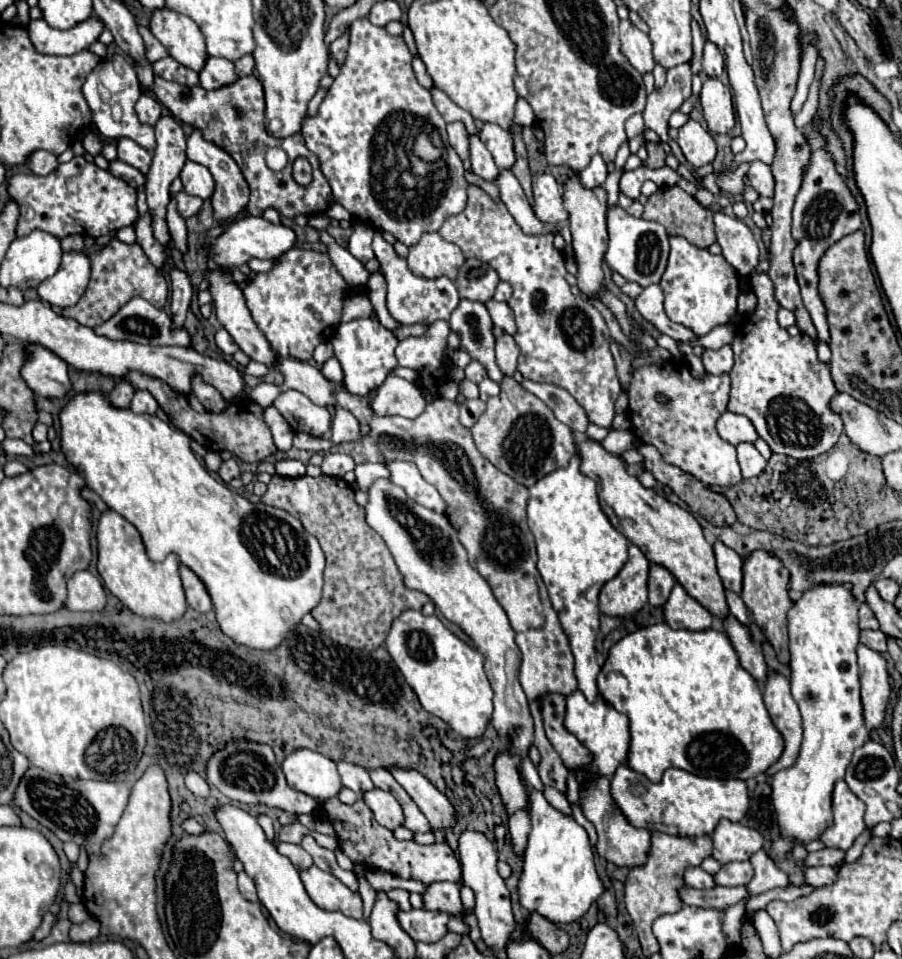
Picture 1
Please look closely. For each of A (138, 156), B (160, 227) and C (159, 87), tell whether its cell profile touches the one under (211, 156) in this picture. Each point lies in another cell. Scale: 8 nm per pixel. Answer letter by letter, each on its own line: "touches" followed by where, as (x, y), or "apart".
A: apart
B: touches (186, 146)
C: touches (230, 155)

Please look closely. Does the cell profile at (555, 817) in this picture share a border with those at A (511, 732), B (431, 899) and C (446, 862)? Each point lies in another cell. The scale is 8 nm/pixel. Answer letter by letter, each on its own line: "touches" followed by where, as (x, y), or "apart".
A: touches (536, 789)
B: apart
C: apart

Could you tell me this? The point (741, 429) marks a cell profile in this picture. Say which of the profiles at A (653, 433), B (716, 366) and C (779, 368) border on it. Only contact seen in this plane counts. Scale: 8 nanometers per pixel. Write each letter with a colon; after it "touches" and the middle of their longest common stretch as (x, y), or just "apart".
A: touches (719, 433)
B: apart
C: touches (747, 418)

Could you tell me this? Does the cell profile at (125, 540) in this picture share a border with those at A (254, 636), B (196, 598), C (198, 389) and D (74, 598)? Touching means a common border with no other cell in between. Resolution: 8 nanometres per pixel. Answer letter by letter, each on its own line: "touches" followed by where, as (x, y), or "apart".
A: touches (142, 538)
B: touches (182, 585)
C: apart
D: touches (103, 585)

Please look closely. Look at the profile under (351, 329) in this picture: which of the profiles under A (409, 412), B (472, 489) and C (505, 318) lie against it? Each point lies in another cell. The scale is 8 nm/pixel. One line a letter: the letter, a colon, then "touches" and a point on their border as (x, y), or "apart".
A: touches (382, 382)
B: touches (354, 394)
C: apart

